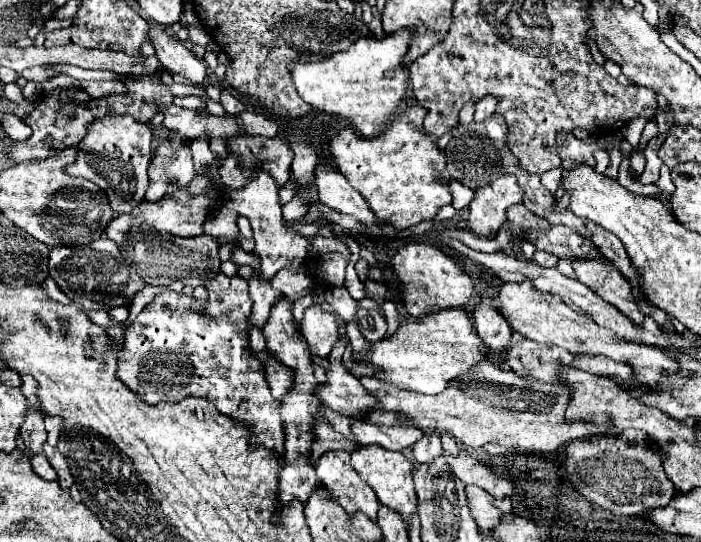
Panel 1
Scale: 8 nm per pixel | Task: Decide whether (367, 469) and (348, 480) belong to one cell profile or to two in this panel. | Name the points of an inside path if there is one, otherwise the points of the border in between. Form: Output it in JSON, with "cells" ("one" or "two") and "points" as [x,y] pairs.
{"cells":"two","points":[[351,452],[352,467],[374,489],[381,506]]}

